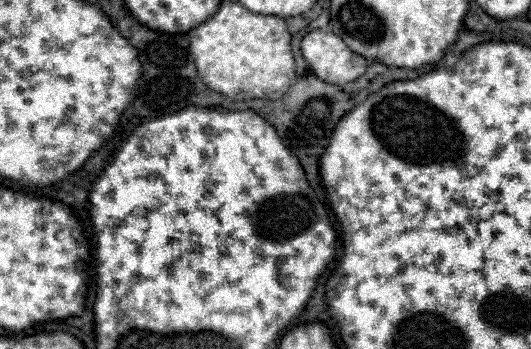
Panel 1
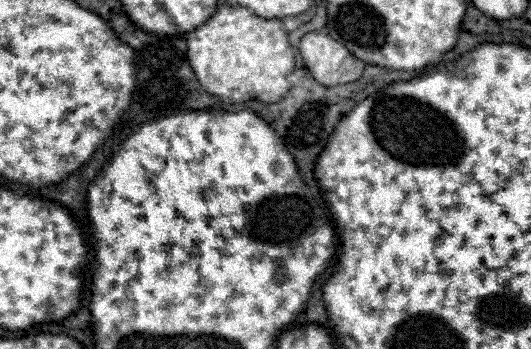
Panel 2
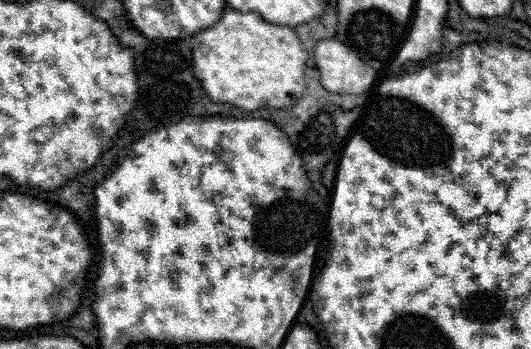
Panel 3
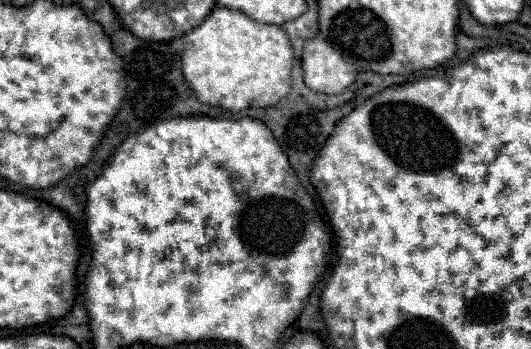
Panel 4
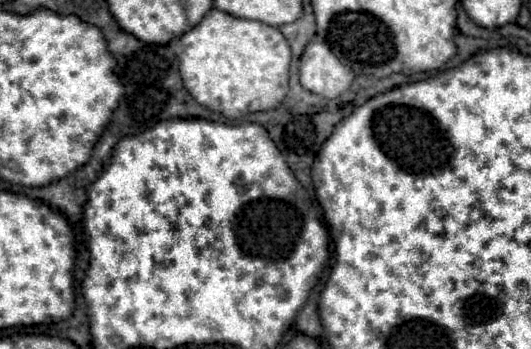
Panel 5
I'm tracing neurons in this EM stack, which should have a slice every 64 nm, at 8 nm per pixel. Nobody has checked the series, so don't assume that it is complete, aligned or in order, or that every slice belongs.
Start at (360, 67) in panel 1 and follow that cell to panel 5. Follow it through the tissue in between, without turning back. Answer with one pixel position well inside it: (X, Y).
(321, 71)

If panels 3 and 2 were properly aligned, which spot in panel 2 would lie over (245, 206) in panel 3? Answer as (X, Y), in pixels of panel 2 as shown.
(234, 202)

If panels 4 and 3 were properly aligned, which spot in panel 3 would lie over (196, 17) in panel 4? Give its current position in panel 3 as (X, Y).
(204, 20)

